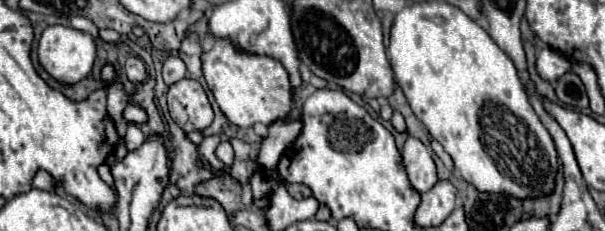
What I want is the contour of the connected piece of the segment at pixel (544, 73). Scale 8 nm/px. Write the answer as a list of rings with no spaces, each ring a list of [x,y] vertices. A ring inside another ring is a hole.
[[[543,47],[537,55],[537,65],[535,65],[537,73],[541,79],[555,83],[559,77],[563,77],[563,73],[567,73],[571,69],[569,59],[559,53],[557,49],[551,47]]]

